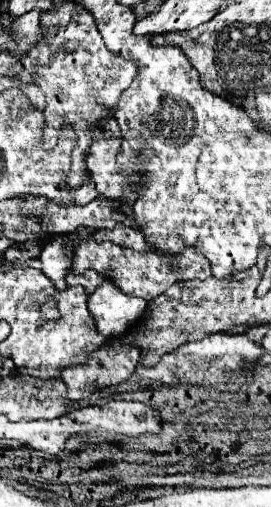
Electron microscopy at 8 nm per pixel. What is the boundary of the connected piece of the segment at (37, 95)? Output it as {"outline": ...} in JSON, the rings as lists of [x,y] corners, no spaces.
{"outline":[[[22,84],[20,90],[26,94],[30,106],[34,106],[34,108],[38,108],[38,110],[44,110],[46,98],[44,98],[44,92],[42,92],[40,86],[36,86],[36,84]]]}

